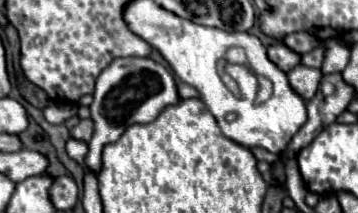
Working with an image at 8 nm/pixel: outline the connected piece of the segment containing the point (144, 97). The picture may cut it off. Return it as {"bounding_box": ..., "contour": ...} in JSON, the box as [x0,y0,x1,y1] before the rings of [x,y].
{"bounding_box":[83,58,179,174],"contour":[[[115,58],[97,78],[95,92],[93,92],[93,102],[89,106],[91,110],[91,120],[93,120],[93,138],[89,140],[89,152],[83,160],[83,166],[91,170],[93,174],[99,174],[101,170],[101,150],[105,144],[117,142],[121,134],[133,126],[133,124],[147,124],[153,118],[159,116],[159,112],[171,104],[177,104],[179,92],[173,74],[153,62],[151,58]]]}

